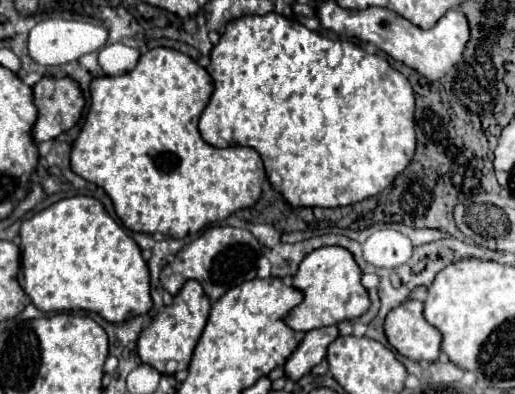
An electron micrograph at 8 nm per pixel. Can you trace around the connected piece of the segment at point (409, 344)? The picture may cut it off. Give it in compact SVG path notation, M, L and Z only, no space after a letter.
M409 300L387 314L385 336L405 358L435 362L439 356L441 334L423 318L423 304Z

